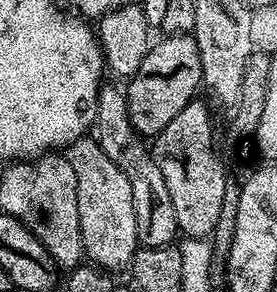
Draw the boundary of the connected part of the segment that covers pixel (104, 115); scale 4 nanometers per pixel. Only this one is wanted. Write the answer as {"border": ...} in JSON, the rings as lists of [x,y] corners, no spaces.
{"border":[[[102,87],[97,99],[91,135],[101,144],[103,154],[107,154],[107,158],[111,158],[111,162],[115,162],[119,170],[127,174],[127,182],[131,182],[138,245],[142,248],[172,245],[178,239],[179,229],[175,206],[171,206],[171,193],[167,190],[167,182],[163,182],[163,170],[155,166],[146,141],[133,129],[129,117],[129,102],[122,89],[120,92],[117,88]]]}

